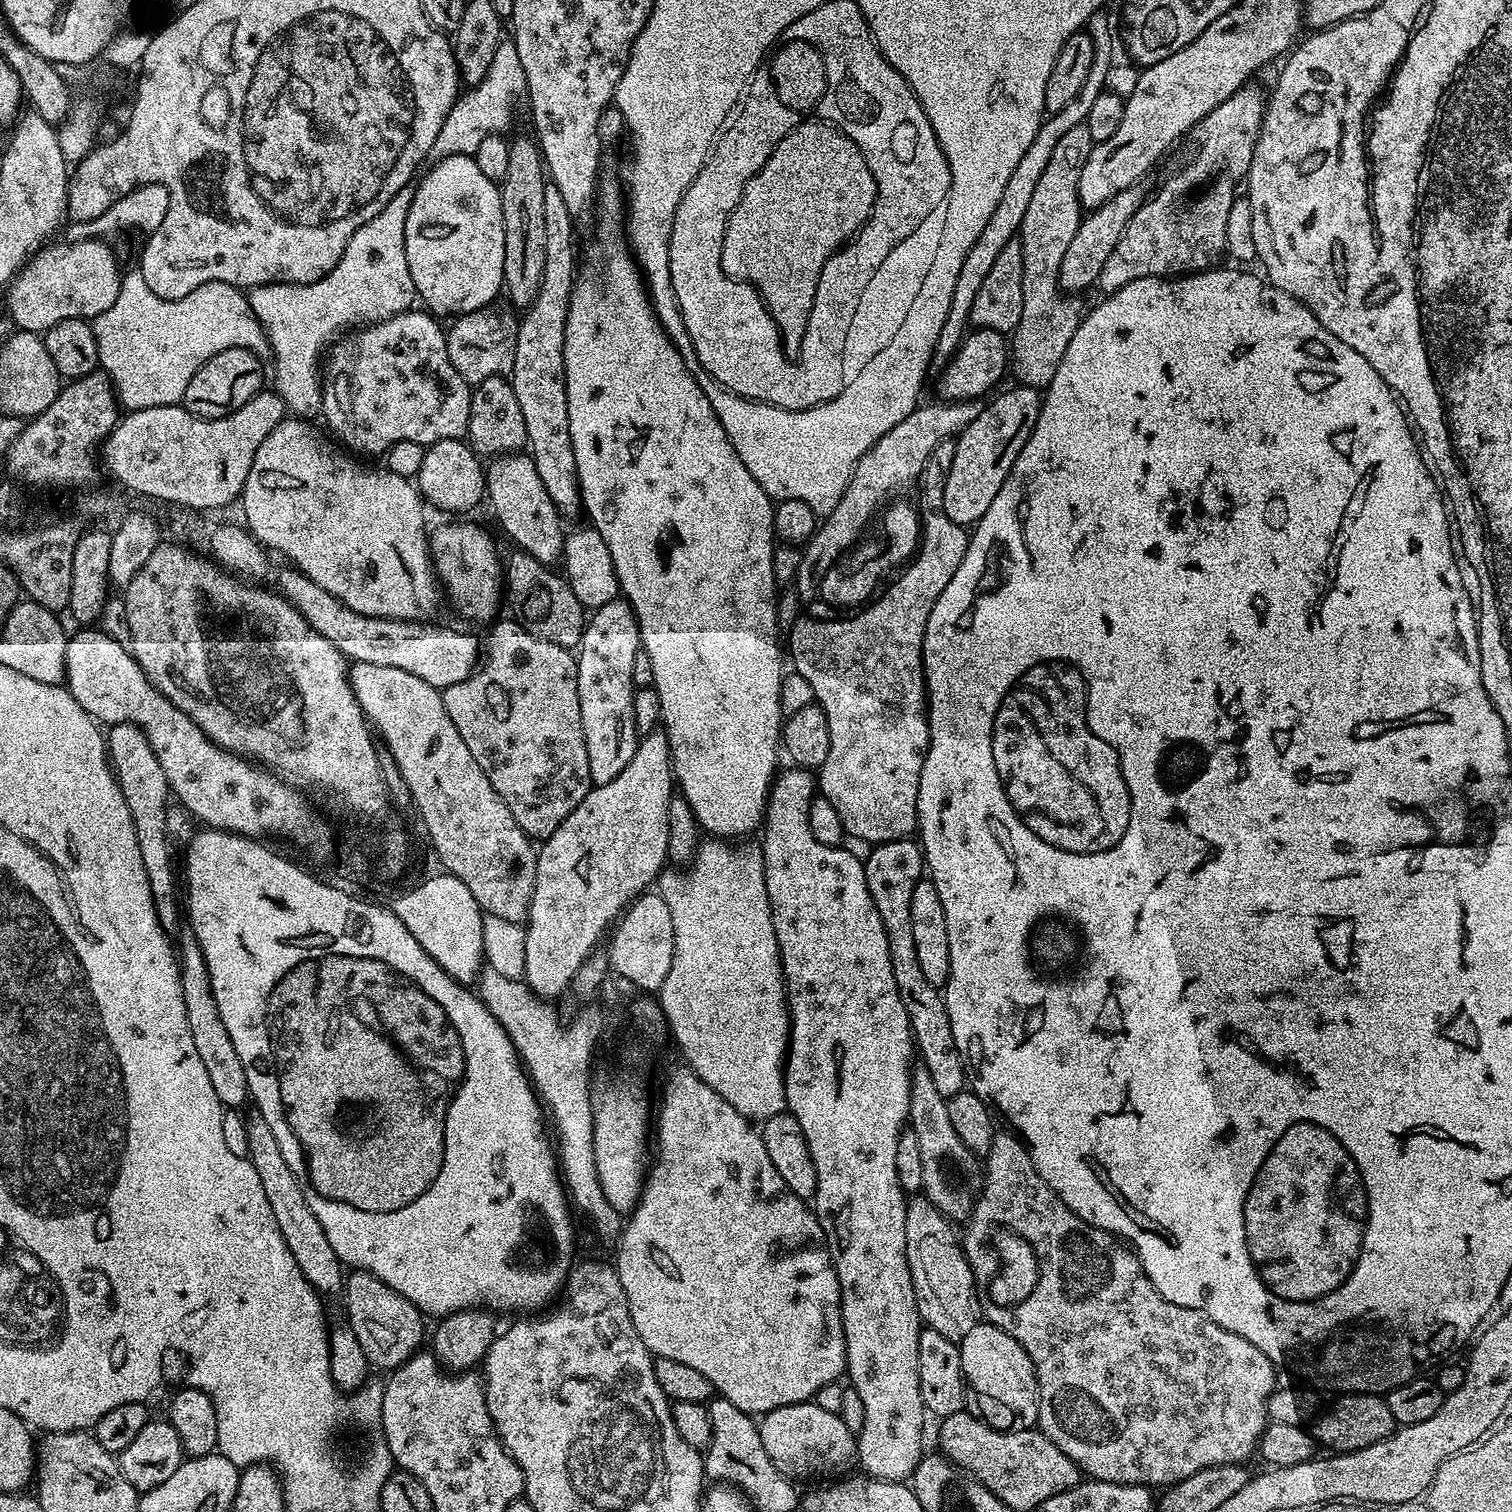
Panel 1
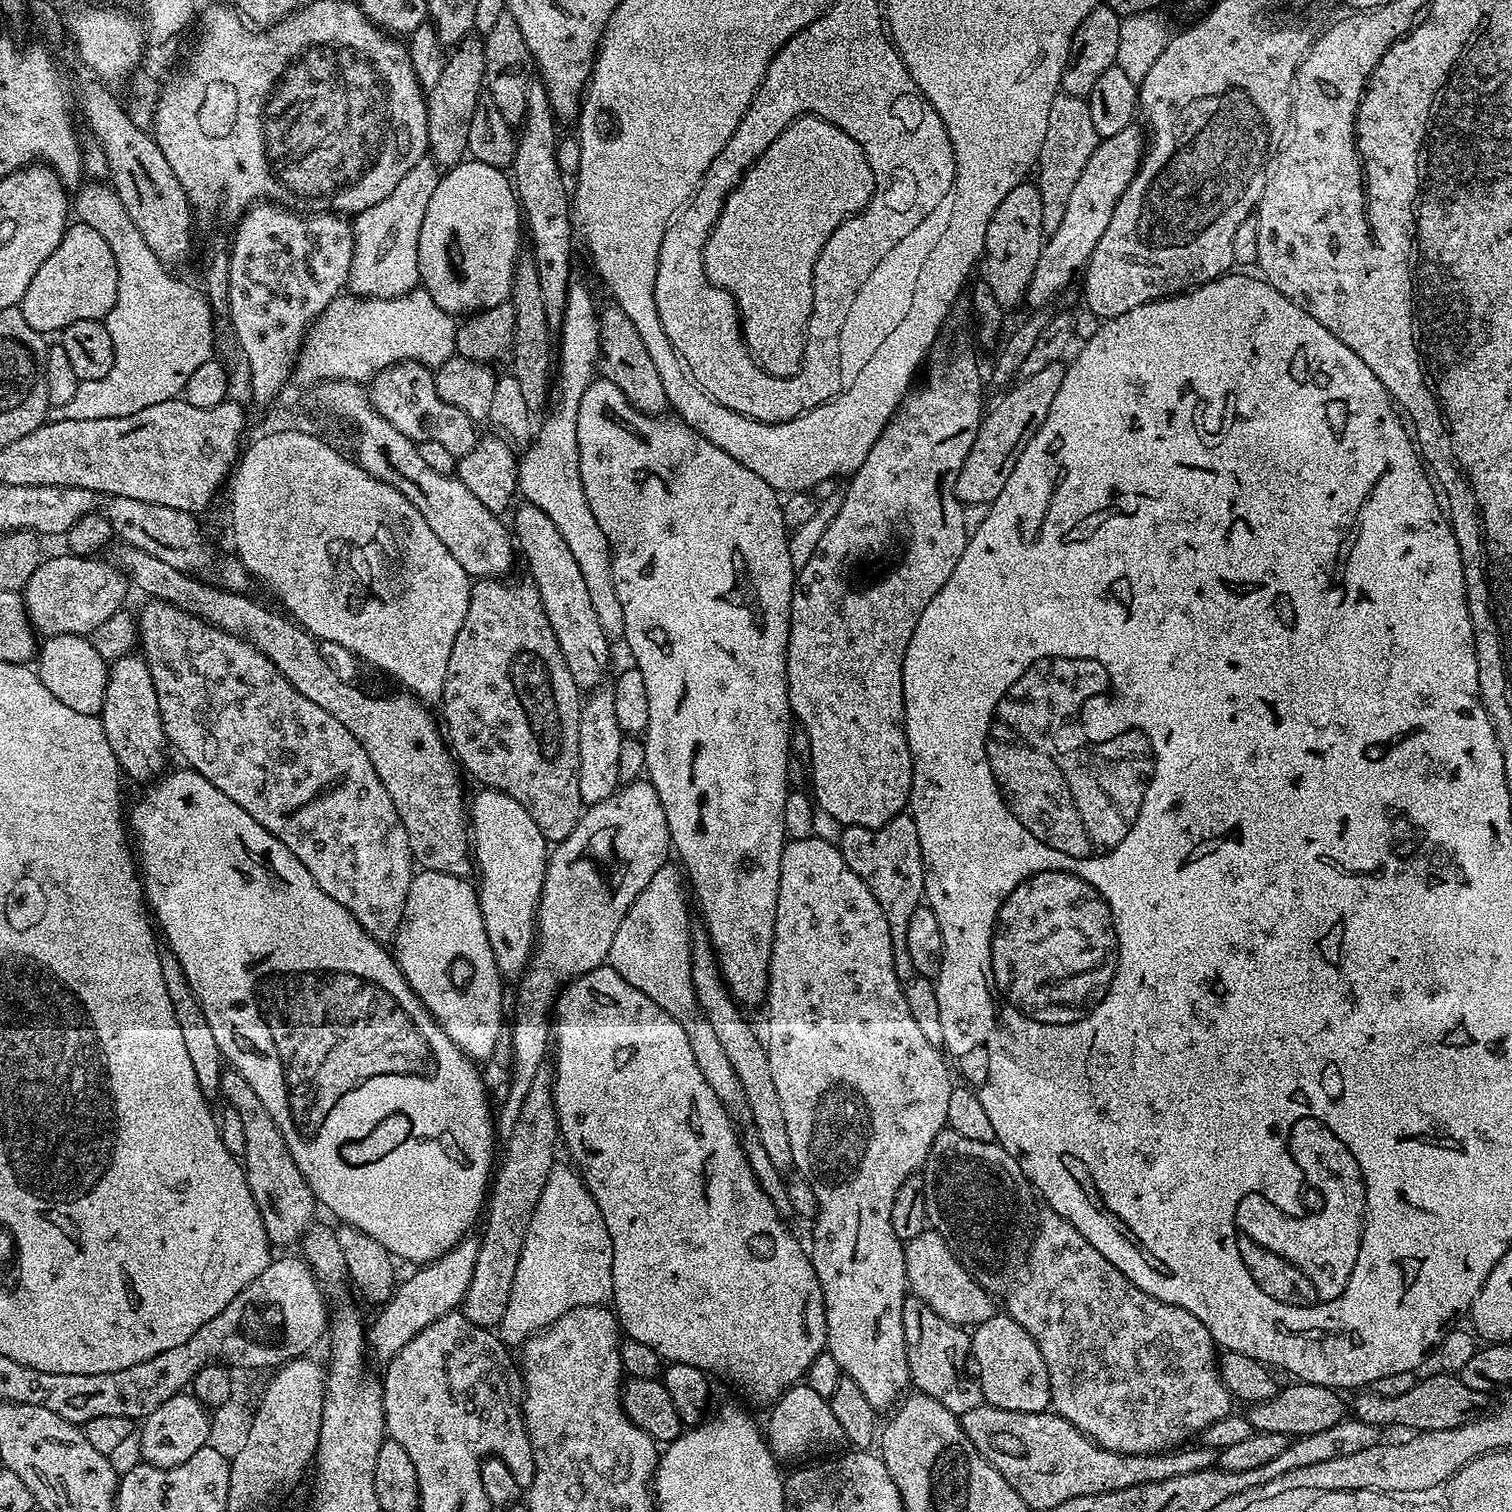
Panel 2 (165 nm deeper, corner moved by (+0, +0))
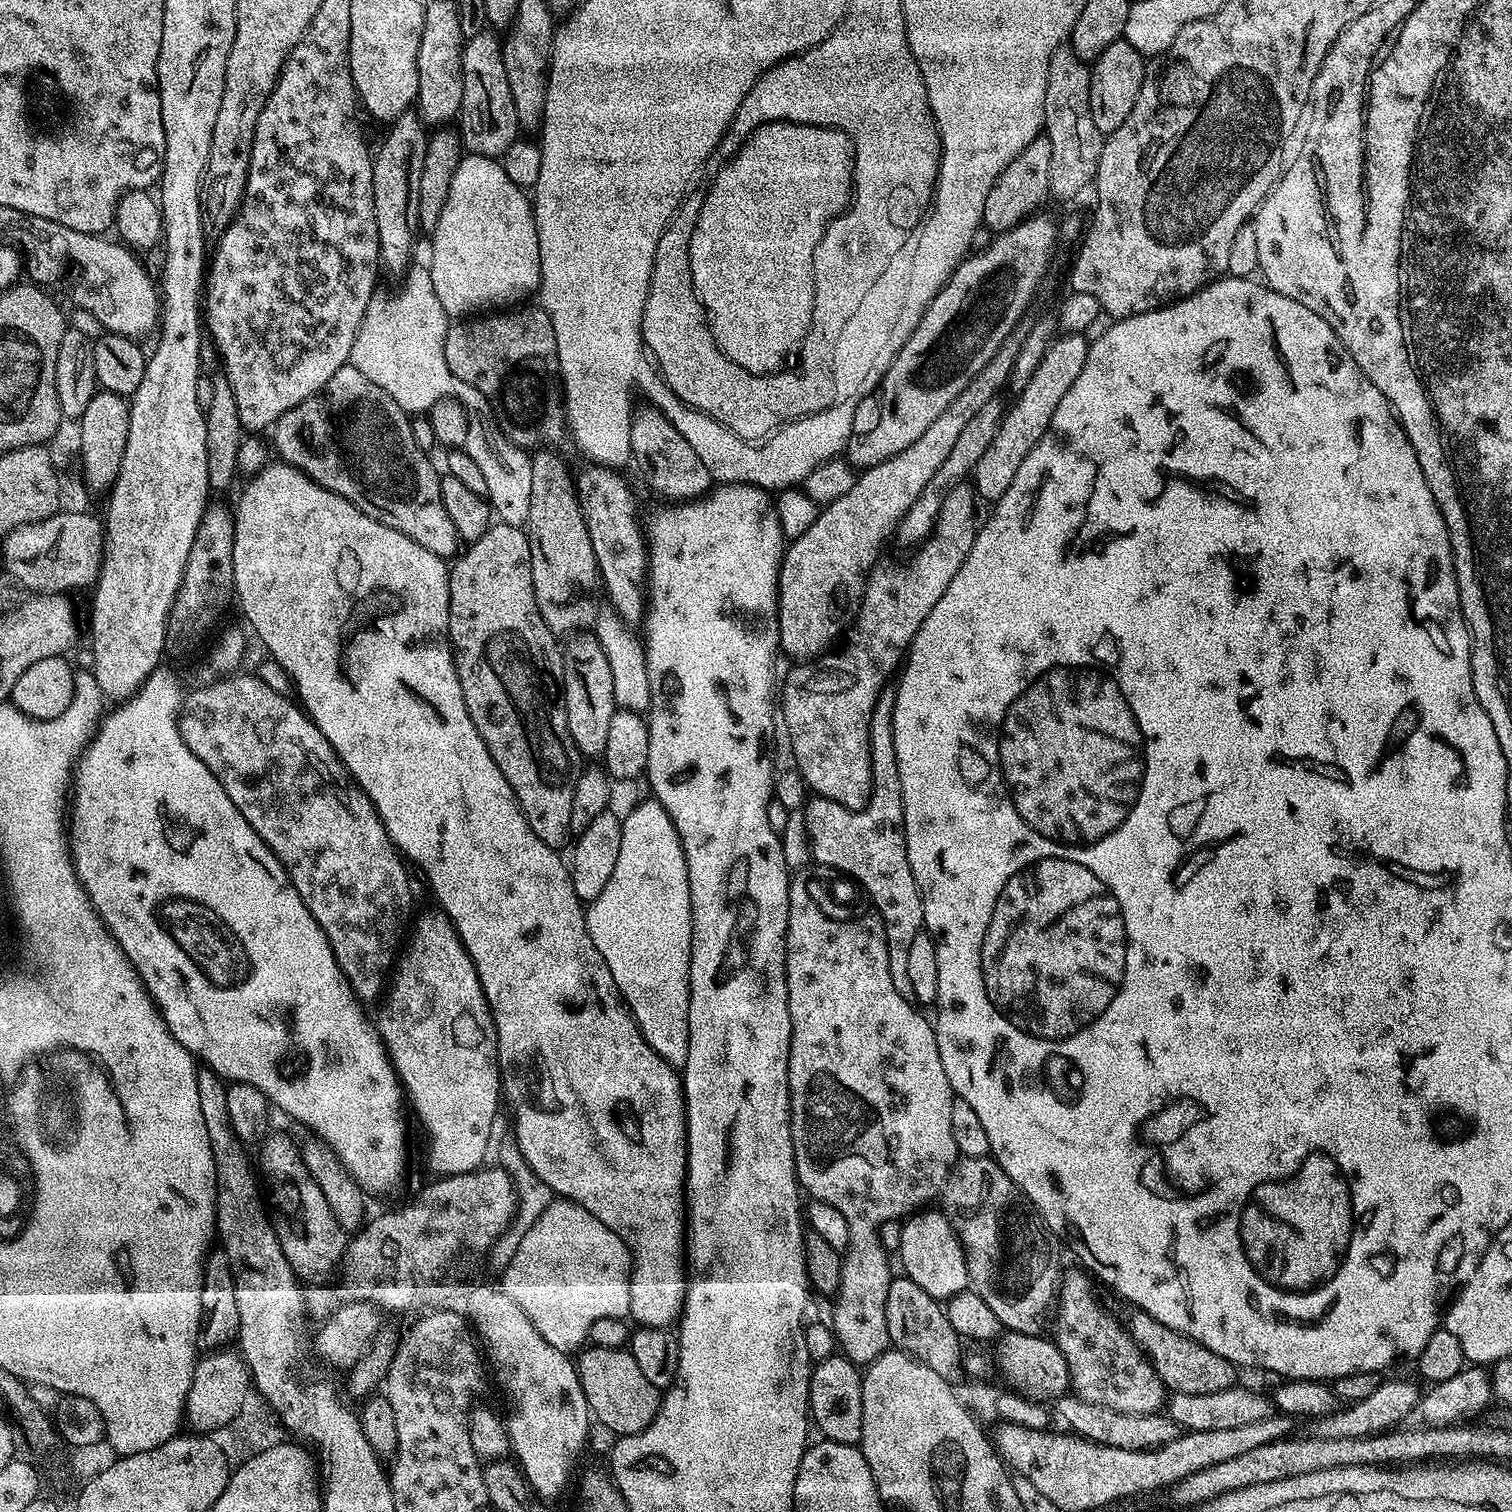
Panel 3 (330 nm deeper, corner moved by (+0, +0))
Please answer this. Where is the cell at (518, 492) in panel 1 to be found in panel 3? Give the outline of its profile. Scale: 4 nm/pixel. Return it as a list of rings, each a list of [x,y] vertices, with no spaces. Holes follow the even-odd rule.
[[[591,631],[580,632],[568,641],[563,641],[564,654],[564,705],[566,726],[570,726],[570,738],[578,750],[588,757],[603,753],[610,731],[610,718],[614,718],[618,707],[614,698],[614,681],[610,675],[610,662],[602,654],[602,646]]]

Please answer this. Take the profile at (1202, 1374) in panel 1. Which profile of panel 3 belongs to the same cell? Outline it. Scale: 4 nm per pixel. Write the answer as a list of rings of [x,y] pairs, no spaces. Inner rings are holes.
[[[1079,1271],[1063,1273],[1055,1305],[1054,1343],[1062,1358],[1066,1358],[1071,1391],[1088,1403],[1101,1404],[1118,1412],[1159,1413],[1166,1404],[1166,1389],[1151,1360],[1136,1344],[1131,1331],[1104,1309],[1103,1302],[1096,1297],[1097,1285],[1093,1277],[1087,1271]]]

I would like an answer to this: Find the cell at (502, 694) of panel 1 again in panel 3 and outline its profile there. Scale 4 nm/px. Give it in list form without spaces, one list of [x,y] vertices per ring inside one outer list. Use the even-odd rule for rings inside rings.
[[[493,523],[492,527],[486,530],[486,534],[482,534],[482,538],[471,541],[459,553],[456,562],[456,565],[454,563],[451,565],[448,574],[448,585],[450,586],[448,638],[452,641],[452,659],[456,661],[458,682],[462,682],[462,698],[466,702],[466,710],[470,710],[470,722],[474,722],[478,734],[482,734],[482,742],[486,742],[486,750],[490,750],[490,758],[498,762],[498,770],[502,770],[502,778],[506,778],[506,782],[510,782],[510,786],[516,791],[516,800],[524,812],[526,822],[530,822],[530,830],[534,830],[534,834],[538,834],[538,838],[542,838],[546,846],[557,850],[563,849],[563,844],[567,845],[574,836],[570,830],[570,810],[574,806],[574,786],[582,771],[582,763],[580,764],[582,753],[578,750],[574,738],[570,738],[570,726],[566,726],[564,654],[558,640],[556,644],[556,636],[552,633],[553,625],[545,622],[544,615],[541,614],[538,602],[534,598],[528,533],[523,527],[514,524]]]

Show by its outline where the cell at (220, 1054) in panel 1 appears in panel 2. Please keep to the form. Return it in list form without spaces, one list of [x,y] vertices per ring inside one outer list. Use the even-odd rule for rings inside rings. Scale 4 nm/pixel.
[[[228,1066],[220,1074],[220,1096],[225,1100],[227,1107],[238,1110],[238,1119],[242,1121],[242,1130],[246,1137],[246,1150],[242,1157],[244,1165],[244,1177],[248,1179],[250,1192],[254,1198],[258,1210],[262,1214],[262,1222],[266,1226],[266,1234],[273,1245],[292,1244],[303,1240],[304,1233],[312,1227],[318,1201],[316,1195],[310,1190],[306,1178],[302,1178],[302,1170],[290,1158],[290,1150],[286,1146],[286,1138],[282,1138],[282,1130],[278,1130],[278,1122],[270,1118],[270,1110],[266,1110],[266,1105],[258,1099],[258,1094],[254,1094],[254,1089],[250,1087],[250,1082],[242,1078],[242,1074],[235,1068]]]

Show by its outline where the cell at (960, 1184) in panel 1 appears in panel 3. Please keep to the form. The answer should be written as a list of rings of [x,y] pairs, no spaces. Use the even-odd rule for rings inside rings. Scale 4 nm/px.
[[[987,1155],[957,1159],[952,1169],[948,1171],[948,1181],[940,1192],[938,1204],[952,1225],[964,1252],[970,1288],[994,1310],[998,1322],[1007,1331],[1037,1335],[1041,1331],[1040,1315],[1047,1310],[1048,1303],[1050,1308],[1057,1293],[1062,1279],[1062,1267],[1060,1268],[1055,1254],[1052,1253],[1053,1241],[1032,1203],[1016,1187],[1010,1174],[1002,1170],[999,1162],[993,1160],[991,1155]]]

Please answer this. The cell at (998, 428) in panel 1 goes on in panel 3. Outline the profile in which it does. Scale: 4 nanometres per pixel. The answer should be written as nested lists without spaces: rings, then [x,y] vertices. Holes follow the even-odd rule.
[[[1064,334],[1055,339],[1038,370],[1026,382],[1026,386],[1019,389],[1016,401],[1004,413],[1004,419],[998,426],[998,434],[994,434],[994,442],[986,446],[986,454],[978,458],[974,469],[976,484],[974,491],[981,501],[995,502],[1006,494],[1010,482],[1014,482],[1014,474],[1018,474],[1018,466],[1022,466],[1022,458],[1034,450],[1034,446],[1046,434],[1046,426],[1050,426],[1050,418],[1054,418],[1054,410],[1058,410],[1058,402],[1066,395],[1066,390],[1074,386],[1074,378],[1082,374],[1082,366],[1086,366],[1086,354],[1089,343],[1080,334]]]

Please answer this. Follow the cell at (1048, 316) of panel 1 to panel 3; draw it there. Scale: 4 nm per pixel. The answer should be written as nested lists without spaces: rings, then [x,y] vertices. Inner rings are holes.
[[[1062,46],[1050,58],[1044,107],[1044,132],[1052,143],[1048,191],[1060,200],[1078,195],[1096,179],[1098,158],[1102,154],[1106,136],[1098,130],[1098,126],[1094,126],[1094,114],[1090,114],[1091,81],[1089,65],[1080,60],[1071,47]]]

